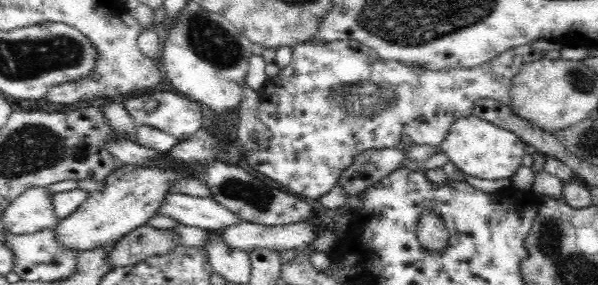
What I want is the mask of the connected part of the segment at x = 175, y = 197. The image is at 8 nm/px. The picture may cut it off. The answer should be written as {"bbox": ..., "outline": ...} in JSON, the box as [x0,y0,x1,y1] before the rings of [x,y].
{"bbox":[157,193,242,231],"outline":[[[182,193],[166,195],[157,213],[182,225],[212,231],[242,222],[235,213],[211,197],[191,197]]]}

